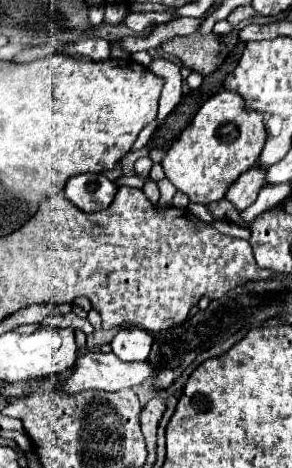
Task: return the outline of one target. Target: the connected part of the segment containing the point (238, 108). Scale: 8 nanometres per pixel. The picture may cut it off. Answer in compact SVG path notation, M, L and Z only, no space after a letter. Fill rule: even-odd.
M222 90L222 92L214 94L198 110L194 120L172 142L172 146L168 148L168 152L162 160L162 168L166 172L166 178L176 186L178 192L184 192L192 202L210 204L210 202L222 200L224 194L228 192L228 188L240 178L240 174L254 166L260 152L264 150L264 144L266 144L266 128L264 128L264 122L260 118L260 114L256 114L254 110L248 110L244 106L244 100L238 94Z

